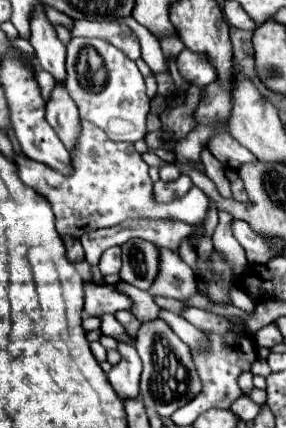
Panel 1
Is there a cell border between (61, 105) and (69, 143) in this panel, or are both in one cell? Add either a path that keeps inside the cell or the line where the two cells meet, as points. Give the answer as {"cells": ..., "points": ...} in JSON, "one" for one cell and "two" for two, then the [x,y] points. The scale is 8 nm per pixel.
{"cells":"one","points":[[65,121]]}

